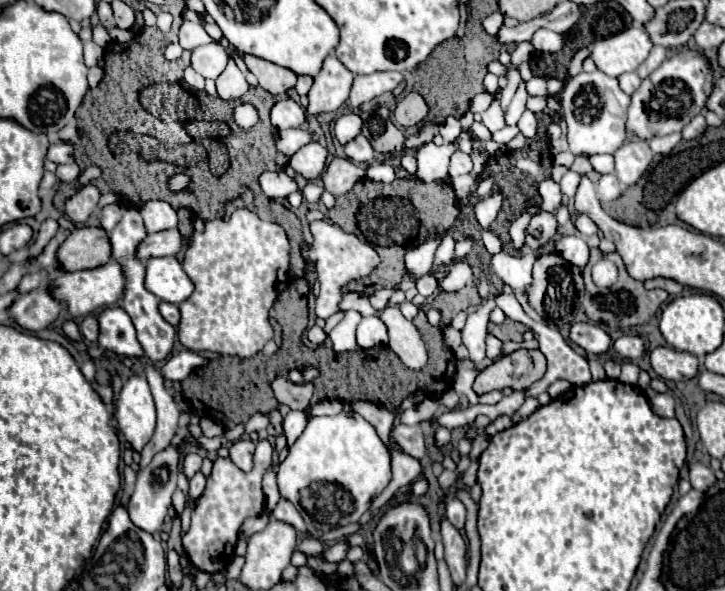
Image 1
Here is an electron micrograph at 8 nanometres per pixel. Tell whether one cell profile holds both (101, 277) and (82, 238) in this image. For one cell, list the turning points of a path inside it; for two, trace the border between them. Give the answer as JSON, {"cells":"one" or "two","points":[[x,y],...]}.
{"cells":"two","points":[[57,261],[66,270],[77,272],[78,270],[102,267],[111,259]]}

